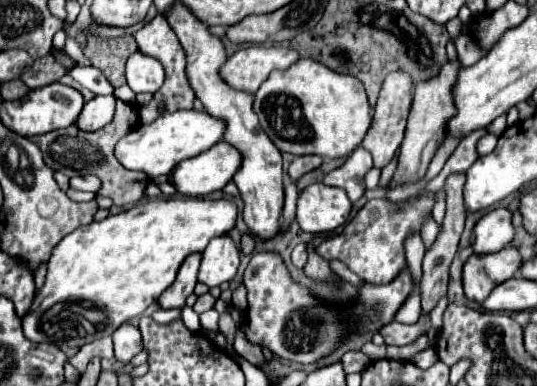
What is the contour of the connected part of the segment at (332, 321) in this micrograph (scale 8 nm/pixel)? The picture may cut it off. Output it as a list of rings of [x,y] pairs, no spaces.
[[[262,251],[252,255],[244,271],[244,285],[248,289],[248,309],[244,327],[246,339],[258,347],[270,349],[276,357],[302,365],[312,365],[332,355],[342,345],[342,327],[346,331],[348,341],[350,335],[376,333],[384,325],[392,323],[394,315],[414,289],[412,273],[406,267],[402,275],[398,275],[394,281],[386,285],[364,283],[358,291],[358,297],[354,297],[350,303],[332,305],[316,297],[308,287],[296,283],[284,265],[284,259],[274,251]]]

